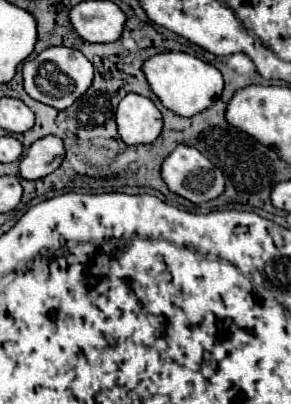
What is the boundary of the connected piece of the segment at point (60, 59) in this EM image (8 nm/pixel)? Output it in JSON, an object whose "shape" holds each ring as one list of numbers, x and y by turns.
{"shape":[[51,46,39,52,35,58,27,58,23,62,23,88,25,92,47,106,57,110,69,108,85,90,91,86,93,80,93,64,75,48,67,46]]}

